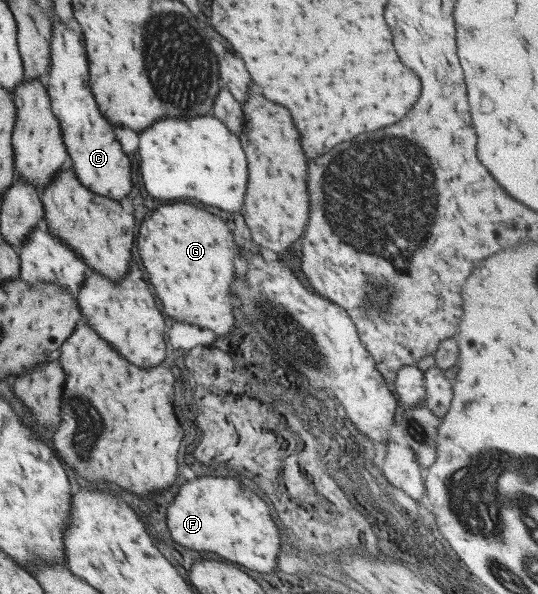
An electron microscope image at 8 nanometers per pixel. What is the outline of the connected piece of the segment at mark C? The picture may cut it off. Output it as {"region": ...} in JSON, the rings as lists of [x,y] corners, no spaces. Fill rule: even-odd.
{"region":[[[56,18],[58,24],[54,24],[51,36],[51,59],[48,73],[45,77],[46,89],[51,100],[51,109],[55,117],[60,123],[62,140],[67,148],[69,159],[72,162],[71,167],[77,176],[77,179],[88,190],[107,196],[114,201],[122,200],[124,196],[130,194],[132,190],[132,168],[128,155],[121,149],[120,143],[114,135],[115,126],[102,114],[94,93],[90,90],[90,82],[88,82],[88,60],[86,54],[80,46],[80,36],[74,34],[66,24],[62,24]]]}

